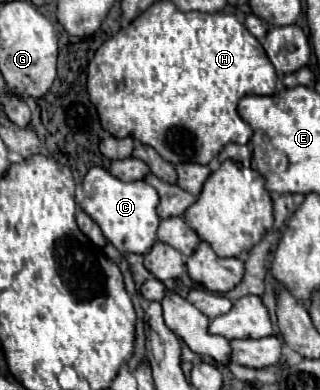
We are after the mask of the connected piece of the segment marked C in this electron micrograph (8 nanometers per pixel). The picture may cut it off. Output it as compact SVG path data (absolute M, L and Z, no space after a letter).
M91 168L83 180L85 200L81 208L101 226L105 238L123 254L147 254L157 242L159 194L143 180L121 182L105 168Z

